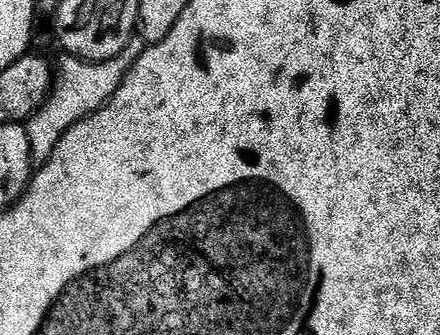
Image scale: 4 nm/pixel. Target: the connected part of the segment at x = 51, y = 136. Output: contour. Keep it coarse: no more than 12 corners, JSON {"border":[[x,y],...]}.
{"border":[[147,44],[111,60],[63,55],[50,97],[25,121],[41,166],[72,126],[120,90]]}

